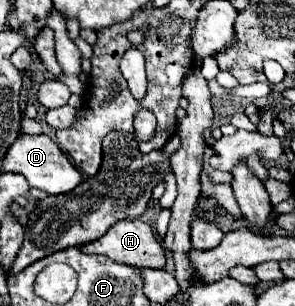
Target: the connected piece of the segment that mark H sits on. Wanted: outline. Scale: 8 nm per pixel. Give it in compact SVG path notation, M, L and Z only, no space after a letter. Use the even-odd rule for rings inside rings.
M128 219L126 221L118 221L98 241L80 245L80 251L84 251L84 253L96 253L96 255L106 255L106 257L110 257L116 263L132 265L132 267L138 267L138 269L164 269L164 265L166 265L164 247L160 245L160 241L154 235L152 227L148 223L138 221L138 219L134 219L134 221L128 221Z

